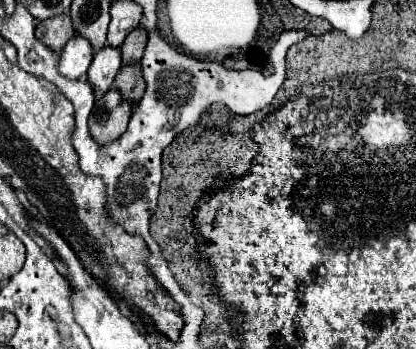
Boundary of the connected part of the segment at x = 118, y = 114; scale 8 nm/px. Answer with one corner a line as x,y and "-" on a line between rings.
111,88
103,96
97,96
95,108
89,116
89,132
99,144
117,140
129,124
133,104
125,100
119,90

